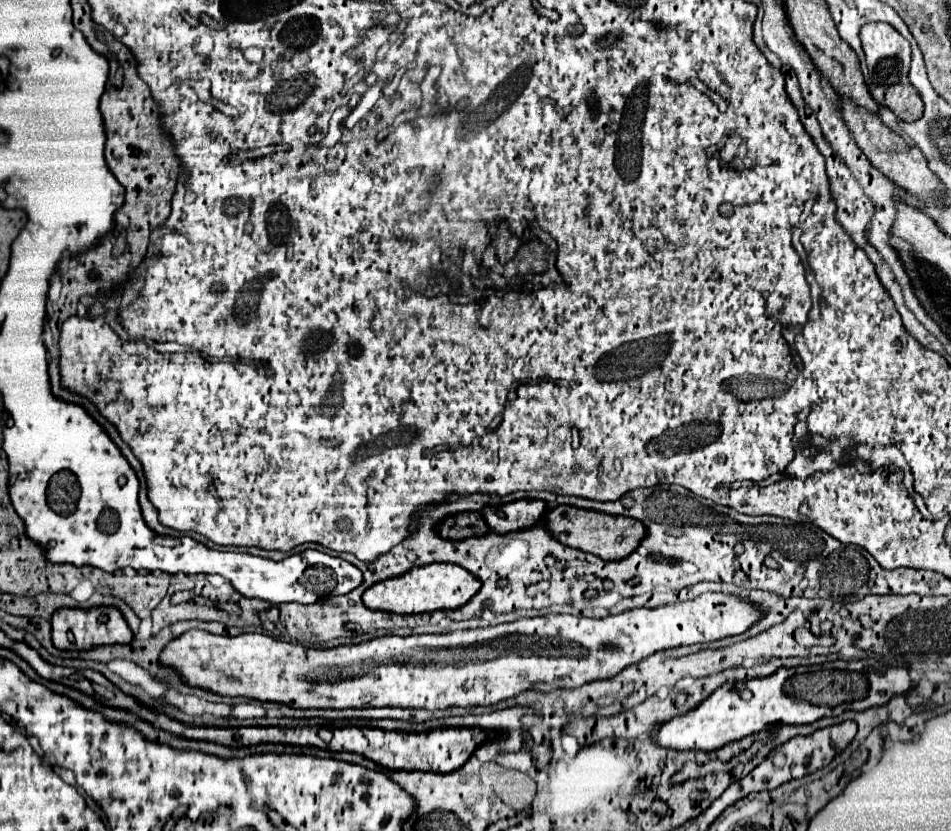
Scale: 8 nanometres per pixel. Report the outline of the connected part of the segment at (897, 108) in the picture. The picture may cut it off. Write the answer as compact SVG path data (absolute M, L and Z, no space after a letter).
M891 85L885 91L885 105L903 121L915 121L923 115L923 101L913 85Z

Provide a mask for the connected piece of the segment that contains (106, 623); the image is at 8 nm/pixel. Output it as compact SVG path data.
M61 607L59 611L53 613L51 619L53 625L53 643L59 649L91 649L95 645L115 645L115 643L131 643L133 633L121 615L117 607L91 607L91 609L67 609Z

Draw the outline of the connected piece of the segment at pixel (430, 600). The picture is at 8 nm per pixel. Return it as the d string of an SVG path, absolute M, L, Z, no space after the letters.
M429 563L427 567L411 567L407 575L399 575L397 579L387 579L383 583L375 583L363 593L363 605L377 611L389 613L427 613L437 609L457 609L465 605L477 591L481 583L469 571L451 563Z

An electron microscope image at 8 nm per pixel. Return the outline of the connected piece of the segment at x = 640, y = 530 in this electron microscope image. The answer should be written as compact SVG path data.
M571 505L553 507L551 511L547 511L547 515L543 515L541 525L547 529L547 533L555 541L569 545L573 549L585 551L585 553L593 553L607 561L627 557L631 551L637 549L639 541L645 535L645 527L637 519L623 517L623 515L607 515L607 513L599 513L599 511L587 511L587 509L579 509L579 507L571 507Z

